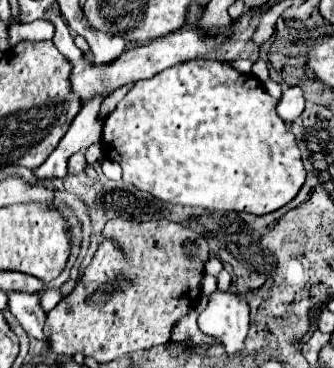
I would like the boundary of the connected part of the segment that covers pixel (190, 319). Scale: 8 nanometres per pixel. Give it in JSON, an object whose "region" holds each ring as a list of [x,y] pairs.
{"region":[[[201,297],[199,303],[195,305],[195,311],[189,311],[187,315],[183,315],[183,319],[179,319],[179,323],[175,323],[173,331],[171,331],[171,341],[173,343],[193,343],[195,347],[203,347],[203,345],[213,345],[213,337],[207,337],[199,331],[197,327],[197,317],[199,311],[207,305],[207,297]]]}

